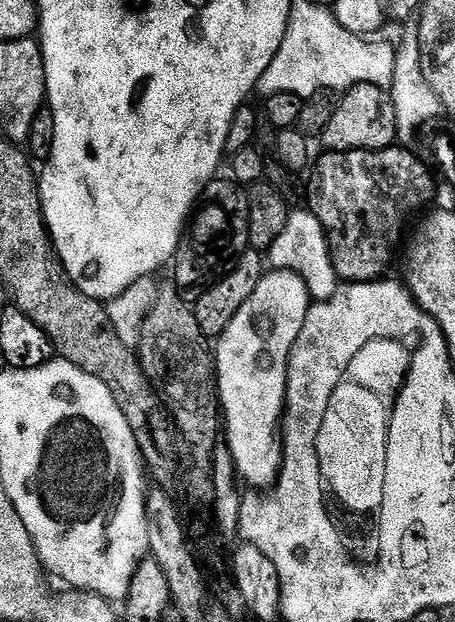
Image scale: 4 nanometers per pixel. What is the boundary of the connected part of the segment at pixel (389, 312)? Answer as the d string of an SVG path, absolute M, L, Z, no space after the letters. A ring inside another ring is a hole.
M379 279L374 283L347 283L343 289L334 290L330 294L335 300L335 305L330 305L326 299L312 304L307 310L307 317L301 326L301 337L307 341L304 350L292 348L292 365L287 369L287 393L297 400L303 401L307 392L316 383L327 380L330 374L343 367L344 362L353 359L359 351L370 341L376 340L382 333L403 333L403 301L402 284ZM387 301L391 301L391 309L387 309ZM323 313L331 313L327 321L323 321Z

